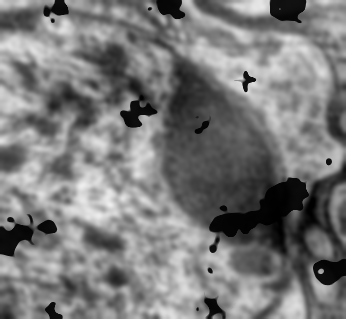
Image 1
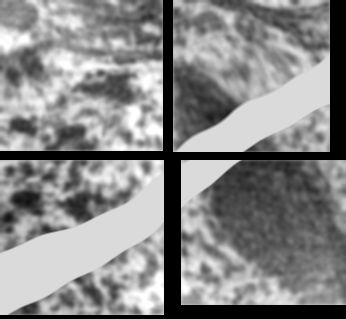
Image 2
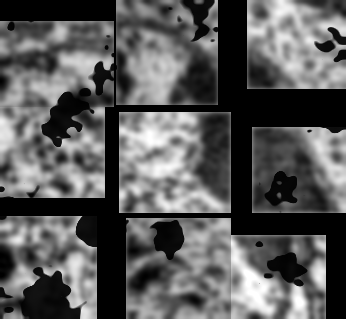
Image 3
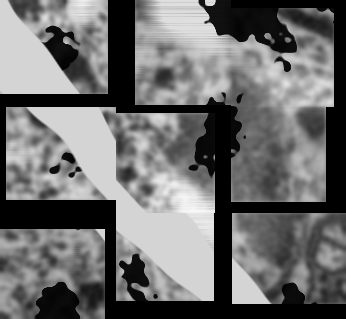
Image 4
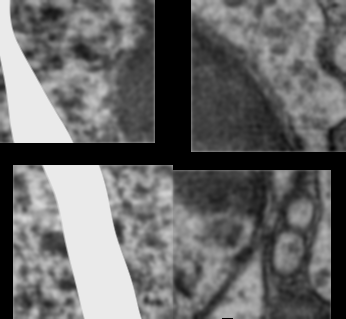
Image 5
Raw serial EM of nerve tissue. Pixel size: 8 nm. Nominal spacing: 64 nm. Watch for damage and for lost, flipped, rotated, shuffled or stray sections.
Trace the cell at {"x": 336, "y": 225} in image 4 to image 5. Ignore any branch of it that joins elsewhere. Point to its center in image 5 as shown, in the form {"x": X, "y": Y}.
{"x": 300, "y": 215}

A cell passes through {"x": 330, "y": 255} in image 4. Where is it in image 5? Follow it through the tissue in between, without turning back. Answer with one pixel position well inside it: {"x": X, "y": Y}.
{"x": 289, "y": 252}

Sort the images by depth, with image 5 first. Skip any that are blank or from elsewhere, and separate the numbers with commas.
5, 1, 2, 3, 4

